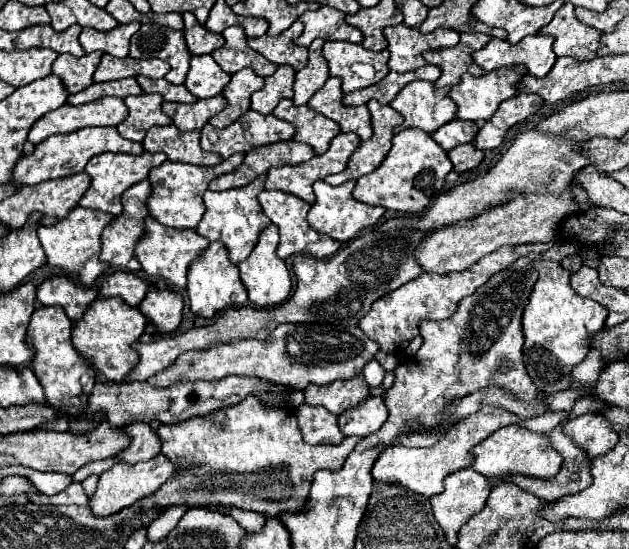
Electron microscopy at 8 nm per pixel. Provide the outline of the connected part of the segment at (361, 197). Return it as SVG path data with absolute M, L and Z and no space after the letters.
M409 128L401 130L393 136L393 146L381 166L373 170L371 174L365 174L357 180L353 196L355 200L371 206L383 206L397 212L409 212L409 214L421 214L443 190L445 176L453 170L451 160L447 158L447 152L437 146L437 142L423 130Z

